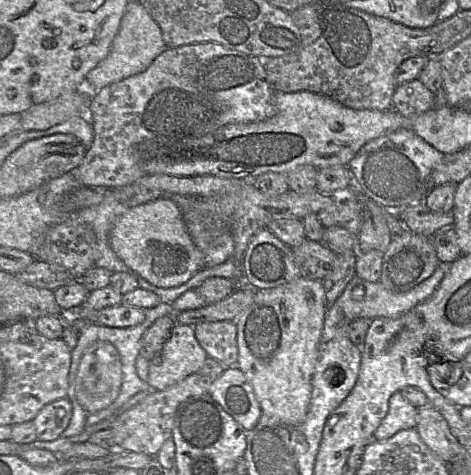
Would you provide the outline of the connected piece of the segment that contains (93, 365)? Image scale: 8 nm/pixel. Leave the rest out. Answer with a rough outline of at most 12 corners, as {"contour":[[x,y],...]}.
{"contour":[[113,344],[83,353],[75,396],[88,414],[109,407],[122,385]]}

